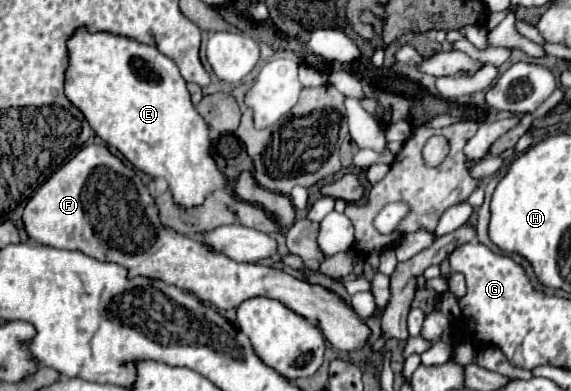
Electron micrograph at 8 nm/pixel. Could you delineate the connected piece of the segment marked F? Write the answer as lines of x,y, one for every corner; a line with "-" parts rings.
95,143
83,145
81,151
71,161
67,161
57,173
53,173
45,181
45,185
25,205
23,225
25,225
27,235
41,245
73,249
73,251
81,251
97,261
119,263
129,269
129,277
143,275
149,279
161,279
167,285
175,285
183,291
197,295
199,299
215,305
217,309
239,307
245,299
259,297
259,295
277,299
285,307
295,311
297,315
315,323
323,331
325,339
339,351
363,349
371,337
371,329
367,327
367,323
333,289
327,289
317,283
309,283
307,279
299,279
291,273
285,273
281,269
267,267
261,263
237,263
237,261
209,249
207,245
199,243
197,239
163,229
163,225
157,219
157,205
155,205
153,197
149,195
147,187
143,185
141,177
127,163
123,163
117,155
113,155
105,145
95,145

